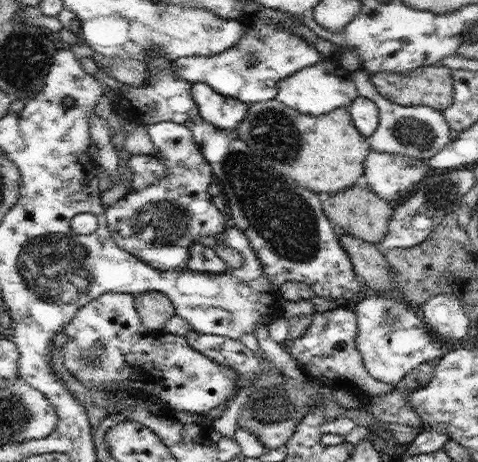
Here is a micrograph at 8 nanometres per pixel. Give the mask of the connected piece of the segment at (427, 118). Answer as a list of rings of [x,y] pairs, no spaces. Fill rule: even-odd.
[[[357,69],[353,73],[353,78],[358,94],[372,100],[378,106],[378,128],[369,138],[371,149],[427,160],[452,142],[451,130],[443,118],[442,111],[425,104],[400,105],[387,100],[377,92],[373,86],[371,74],[366,71]]]

